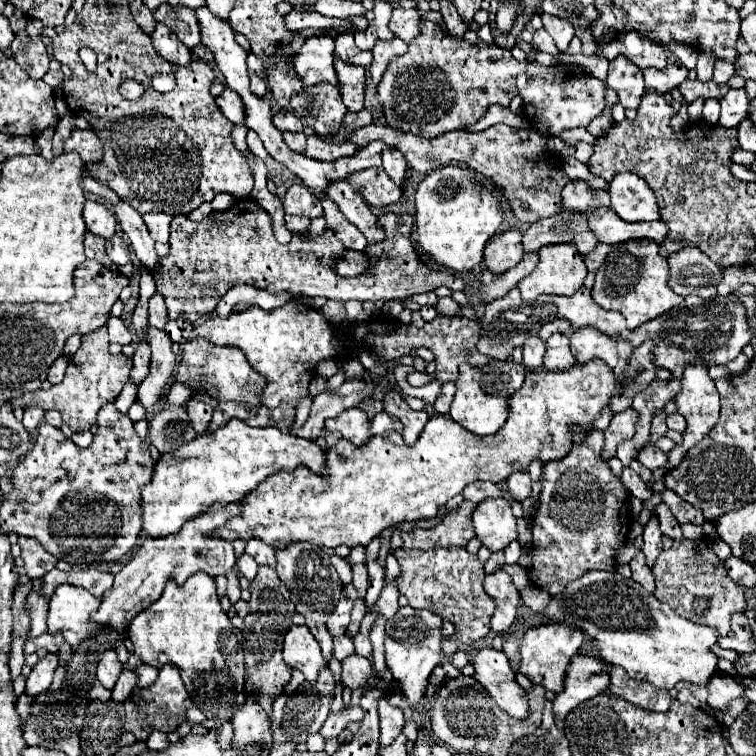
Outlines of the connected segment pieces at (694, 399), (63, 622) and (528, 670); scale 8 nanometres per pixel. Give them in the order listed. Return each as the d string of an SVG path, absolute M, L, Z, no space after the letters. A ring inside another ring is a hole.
M697 361L697 365L691 365L689 369L685 369L685 373L683 373L683 377L681 377L681 385L683 385L683 389L679 391L675 403L677 403L677 411L679 411L679 413L685 417L685 421L687 421L687 429L683 431L683 441L671 449L669 461L665 463L665 467L655 469L655 471L651 473L651 481L647 481L649 489L653 489L653 485L655 485L667 471L675 469L675 467L683 461L685 453L687 453L695 443L699 443L699 441L715 427L715 423L717 423L717 419L719 419L719 393L717 393L717 389L715 389L715 381L707 375L707 365L701 365L701 361Z
M61 585L55 589L55 595L51 597L49 601L49 619L47 619L47 625L49 625L49 633L57 633L61 631L65 641L71 645L71 647L77 647L81 641L85 639L95 639L97 643L109 643L113 649L123 643L127 637L127 629L123 633L117 633L117 629L113 627L107 627L107 625L97 625L93 619L91 619L91 613L97 611L101 605L101 599L93 597L89 591L81 589L81 587L71 587L71 585Z
M547 623L547 625L537 625L531 627L521 641L521 661L519 661L519 673L525 675L531 683L545 687L547 691L559 693L565 685L565 671L573 655L577 655L585 635L579 633L579 629L569 629L567 625L557 625L557 623Z

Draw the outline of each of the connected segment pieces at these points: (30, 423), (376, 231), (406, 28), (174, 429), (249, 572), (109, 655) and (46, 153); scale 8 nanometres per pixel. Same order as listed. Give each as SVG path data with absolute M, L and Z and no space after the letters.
M37 405L25 409L23 425L25 425L25 429L29 429L29 433L33 433L33 431L37 429L37 425L43 421L43 413L45 413L45 411L43 411L41 407L37 407Z
M337 181L337 185L329 185L329 199L333 199L339 211L367 237L369 245L385 241L385 231L377 221L377 215L369 209L363 197L347 181Z
M393 9L389 29L393 31L395 37L401 37L405 43L411 43L419 33L417 19L421 17L415 9Z
M181 405L167 407L149 421L149 441L159 449L161 455L177 451L191 439L195 439L195 433L189 425L187 411Z
M247 553L237 559L237 567L239 567L239 573L243 573L249 581L257 575L257 563Z
M107 649L105 653L101 653L101 659L97 663L97 679L103 683L105 689L113 689L121 671L123 671L123 665L119 663L117 653L113 649Z
M47 129L45 133L41 133L41 135L37 137L37 147L39 147L39 153L41 153L47 161L53 161L53 159L55 159L52 153L51 137L53 137L53 129Z

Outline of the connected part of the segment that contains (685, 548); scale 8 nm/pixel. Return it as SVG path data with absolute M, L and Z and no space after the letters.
M703 539L699 541L675 541L669 551L663 551L661 557L653 565L653 575L655 575L655 597L671 609L681 615L689 617L695 623L709 625L717 633L727 635L731 631L731 615L745 611L745 587L735 583L725 567L723 561L707 547Z

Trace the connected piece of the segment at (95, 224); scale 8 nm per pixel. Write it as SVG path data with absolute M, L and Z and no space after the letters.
M91 199L85 201L83 219L85 219L87 229L91 233L97 233L103 239L109 239L117 229L115 213L111 209L107 209L103 203L97 203L97 201L91 201Z

